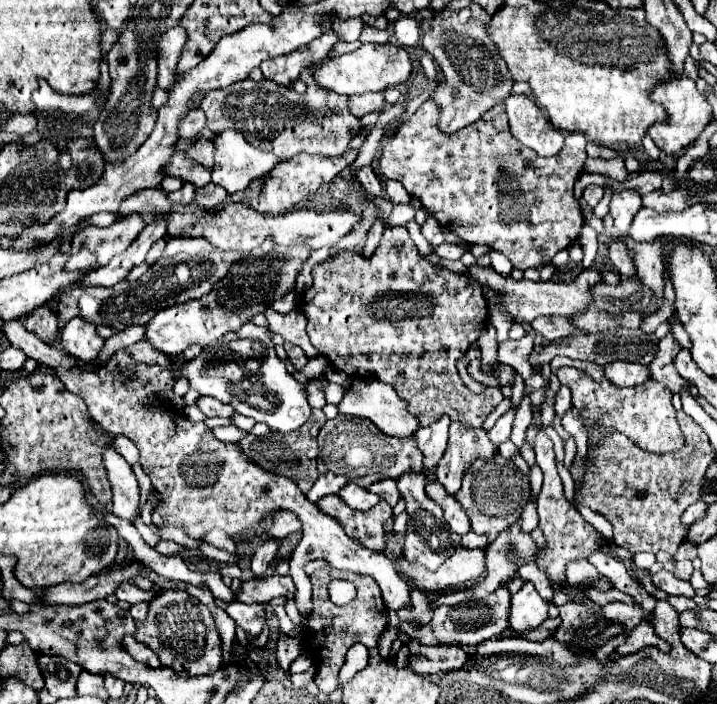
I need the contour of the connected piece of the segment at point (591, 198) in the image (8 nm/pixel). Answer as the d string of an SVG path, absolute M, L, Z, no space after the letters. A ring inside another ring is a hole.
M590 184L590 186L586 186L582 198L584 198L584 202L586 202L590 208L594 208L594 206L602 200L602 194L604 194L604 188L602 188L602 186Z

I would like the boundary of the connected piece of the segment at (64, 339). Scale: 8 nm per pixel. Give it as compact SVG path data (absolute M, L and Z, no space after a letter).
M84 318L70 320L60 330L60 342L68 354L80 358L82 362L92 362L104 346L104 338L98 336L96 326Z

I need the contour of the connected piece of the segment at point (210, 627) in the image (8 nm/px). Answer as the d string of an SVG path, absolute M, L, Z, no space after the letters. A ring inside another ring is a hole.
M160 590L160 594L150 602L146 620L136 622L138 630L134 638L154 648L164 666L174 670L186 670L194 674L210 674L222 666L220 634L216 630L210 610L194 596L184 590Z

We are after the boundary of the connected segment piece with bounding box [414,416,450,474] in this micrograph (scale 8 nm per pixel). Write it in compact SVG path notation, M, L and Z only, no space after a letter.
M442 416L438 422L430 424L428 428L420 428L414 434L418 450L424 454L424 474L438 466L448 442L448 426L450 426L450 418Z

